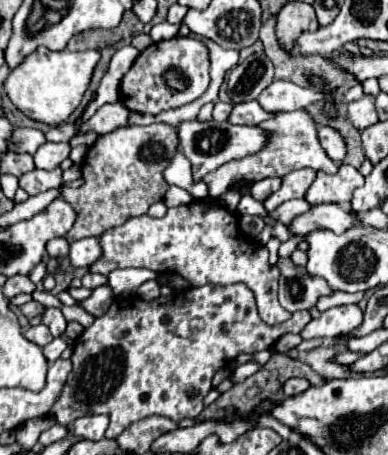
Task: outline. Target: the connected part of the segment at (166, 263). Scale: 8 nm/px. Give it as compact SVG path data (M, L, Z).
M192 201L188 205L168 209L168 213L162 219L152 219L148 215L134 217L124 225L102 233L100 243L102 243L102 257L90 265L92 273L108 275L118 267L144 267L156 273L178 273L186 277L192 287L206 285L206 283L210 285L244 283L254 293L258 315L266 325L276 325L290 319L290 313L278 303L278 267L268 263L268 249L260 245L256 239L252 239L252 243L242 243L242 235L238 233L238 215L218 201L212 201L212 203Z

